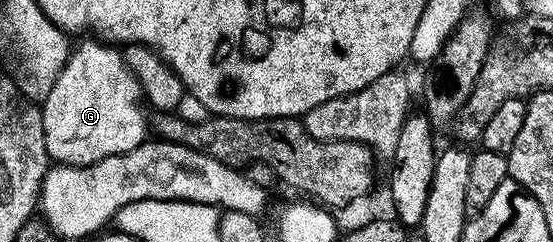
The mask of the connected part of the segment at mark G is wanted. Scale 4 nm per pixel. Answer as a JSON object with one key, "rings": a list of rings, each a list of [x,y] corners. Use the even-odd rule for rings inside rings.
{"rings":[[[103,40],[88,41],[92,42],[84,42],[80,47],[77,45],[75,49],[71,51],[69,58],[65,62],[65,66],[62,68],[57,78],[57,83],[54,84],[54,88],[50,91],[50,96],[42,103],[46,152],[53,163],[62,166],[89,166],[98,160],[106,160],[106,156],[118,156],[122,152],[130,152],[130,148],[138,148],[138,144],[142,144],[146,141],[150,134],[150,118],[147,113],[144,115],[145,107],[142,105],[140,85],[134,76],[134,72],[130,72],[130,68],[125,64],[123,53],[121,53],[115,45],[109,44]]]}

